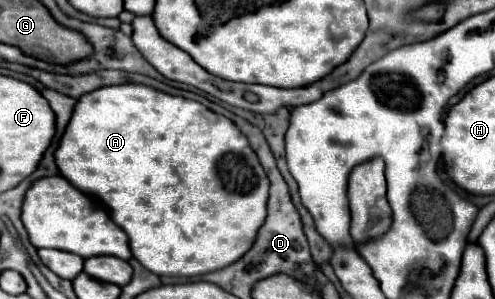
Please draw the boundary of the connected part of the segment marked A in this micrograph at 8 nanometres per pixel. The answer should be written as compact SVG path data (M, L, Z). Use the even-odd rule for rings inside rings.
M138 83L110 85L110 87L102 87L98 91L90 91L90 93L82 95L82 99L78 99L78 103L74 107L72 119L66 125L66 131L60 139L60 145L58 145L56 153L54 153L54 159L56 159L56 165L62 173L62 177L66 177L70 183L74 183L74 187L78 191L84 191L86 195L100 199L108 207L108 213L110 213L112 221L128 235L132 255L140 261L142 267L146 267L148 271L152 271L156 275L194 277L194 275L204 275L204 273L228 267L230 263L236 263L252 247L252 243L256 239L256 233L258 233L258 229L262 227L262 223L266 219L268 177L266 177L266 171L262 169L262 165L258 163L258 157L252 151L244 133L230 119L206 109L198 101L190 101L190 99L184 99L184 97L174 97L174 95L156 91L148 85L138 85ZM228 153L230 153L230 179L226 175L226 165L222 163Z

